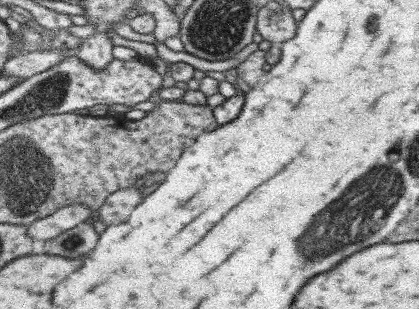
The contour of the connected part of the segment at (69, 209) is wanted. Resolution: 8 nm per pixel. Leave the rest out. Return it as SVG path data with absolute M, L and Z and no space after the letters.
M82 203L65 206L54 214L27 225L27 235L33 240L47 241L56 238L65 230L84 223L93 211Z

